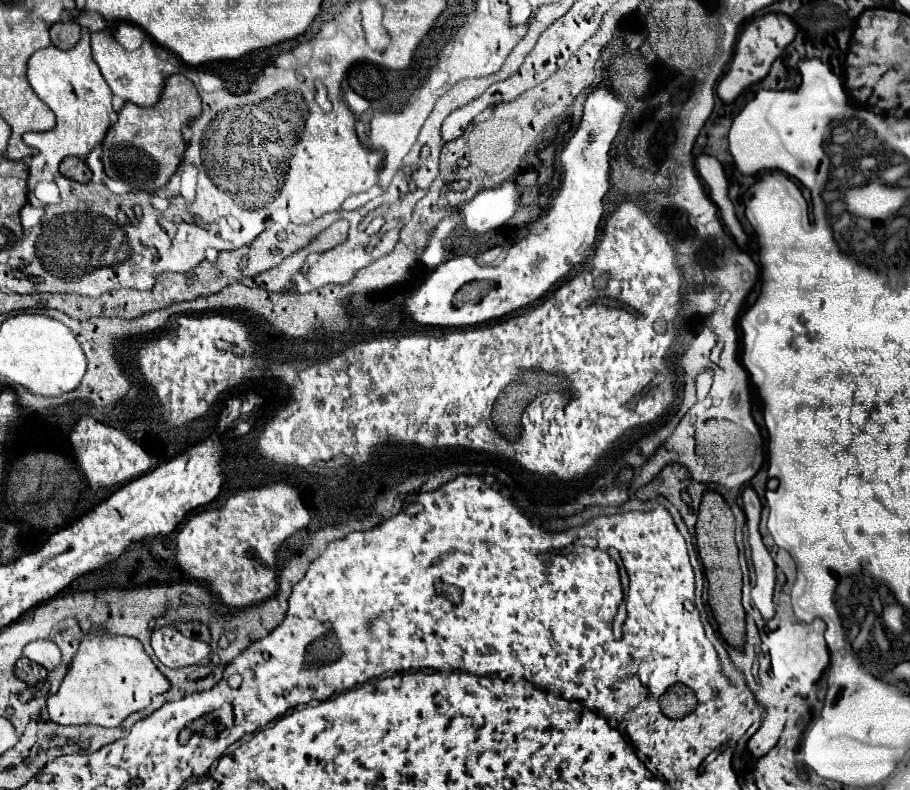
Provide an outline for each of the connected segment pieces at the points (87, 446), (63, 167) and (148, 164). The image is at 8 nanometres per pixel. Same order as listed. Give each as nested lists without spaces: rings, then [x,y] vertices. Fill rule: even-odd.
[[[92,417],[80,419],[78,425],[70,431],[70,449],[92,489],[126,483],[144,475],[152,467],[152,457],[142,449],[142,445],[128,439],[122,431],[94,421]]]
[[[68,157],[60,163],[60,173],[72,181],[78,181],[78,183],[90,183],[92,179],[92,171],[90,167],[86,165],[84,159],[76,159],[76,157]]]
[[[172,75],[166,79],[162,97],[154,107],[138,107],[134,103],[126,103],[102,143],[102,163],[106,175],[132,185],[136,191],[154,193],[162,189],[176,173],[188,147],[182,137],[182,127],[194,121],[200,113],[200,95],[194,83],[188,83],[188,77],[184,75]]]

